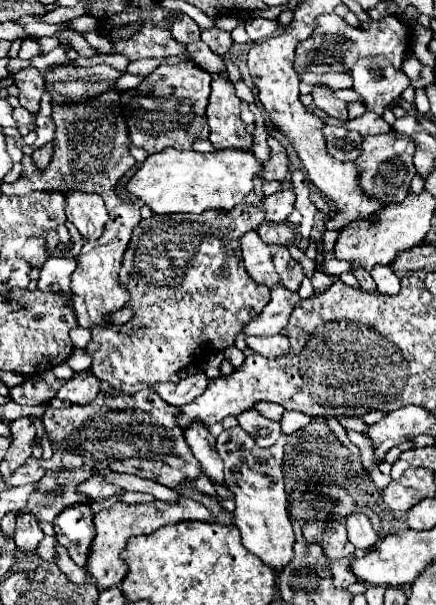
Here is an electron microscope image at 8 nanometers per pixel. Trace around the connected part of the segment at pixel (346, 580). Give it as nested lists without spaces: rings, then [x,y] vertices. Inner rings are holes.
[[[345,558],[345,560],[329,560],[331,578],[333,578],[333,584],[337,588],[347,588],[349,584],[355,582],[355,576],[347,570],[347,562],[351,562],[351,560],[349,558]]]

